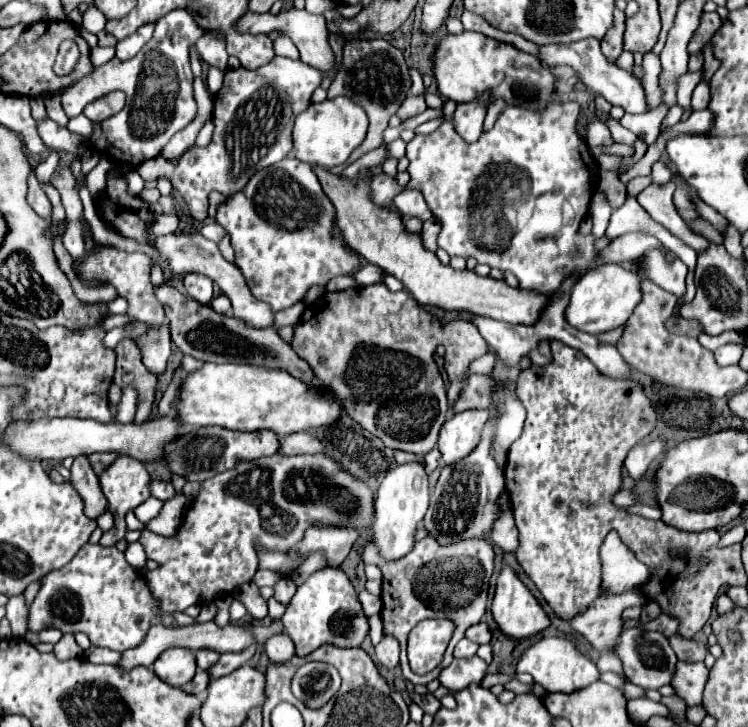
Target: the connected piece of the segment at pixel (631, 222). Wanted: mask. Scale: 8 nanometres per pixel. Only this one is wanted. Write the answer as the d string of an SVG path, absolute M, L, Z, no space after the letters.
M626 195L624 205L620 209L612 211L610 225L608 225L605 234L608 239L614 239L614 237L628 233L628 231L642 231L642 233L654 235L658 241L662 241L662 245L666 249L674 251L678 255L678 259L688 265L689 270L695 269L696 251L692 247L688 247L686 243L682 243L682 239L678 239L676 235L666 231L660 223L656 223L646 213L646 209L636 201L636 195Z

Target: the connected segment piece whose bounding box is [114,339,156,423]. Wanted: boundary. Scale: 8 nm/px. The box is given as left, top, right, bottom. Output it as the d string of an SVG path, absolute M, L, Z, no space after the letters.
M124 339L116 347L116 373L114 383L118 387L132 387L138 391L138 405L136 405L136 417L134 423L142 423L150 415L150 407L154 401L154 387L156 387L156 375L150 373L142 363L140 347L134 339Z

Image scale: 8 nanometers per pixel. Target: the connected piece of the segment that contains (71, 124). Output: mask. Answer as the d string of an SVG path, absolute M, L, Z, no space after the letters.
M78 115L78 117L70 119L70 121L68 121L68 129L70 129L72 133L78 133L78 135L86 137L86 139L90 139L92 133L94 133L92 121L90 121L88 117L84 117L84 115Z

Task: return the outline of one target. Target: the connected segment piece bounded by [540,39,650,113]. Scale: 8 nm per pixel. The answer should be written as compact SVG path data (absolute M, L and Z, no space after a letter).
M582 39L582 41L576 41L576 43L568 43L568 45L548 45L548 47L542 47L540 53L542 53L542 63L544 65L570 65L580 75L582 83L588 89L592 89L594 93L600 93L606 101L622 107L626 113L646 113L646 111L650 111L642 83L636 79L636 75L622 71L614 63L608 63L606 57L600 51L600 41L598 39Z

